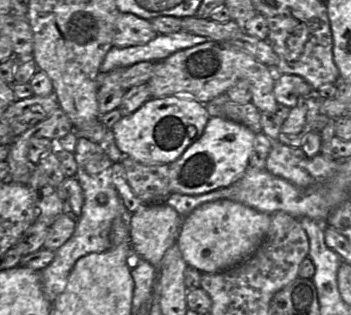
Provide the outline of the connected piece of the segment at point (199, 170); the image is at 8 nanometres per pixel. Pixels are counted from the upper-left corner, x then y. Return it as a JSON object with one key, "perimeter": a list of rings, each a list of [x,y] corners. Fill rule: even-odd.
{"perimeter":[[[210,117],[202,136],[178,160],[170,164],[171,192],[201,195],[236,183],[249,166],[255,135],[242,124],[220,117]]]}

